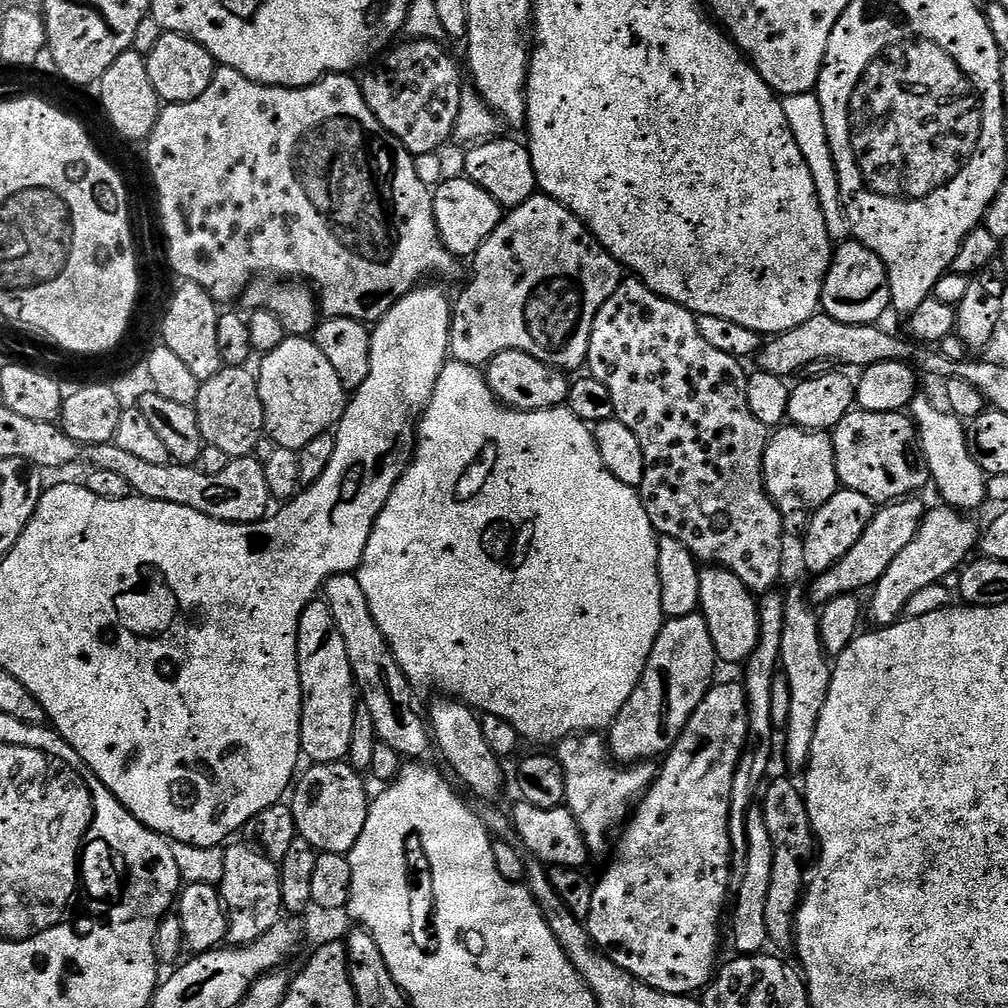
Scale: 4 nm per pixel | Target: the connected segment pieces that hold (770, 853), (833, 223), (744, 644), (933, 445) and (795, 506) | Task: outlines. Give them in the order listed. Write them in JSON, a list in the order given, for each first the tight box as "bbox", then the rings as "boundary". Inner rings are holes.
[{"bbox":[730,806,774,956],"boundary":[[[754,806],[748,812],[746,820],[746,838],[748,839],[748,853],[746,862],[742,865],[744,877],[740,880],[740,889],[735,889],[734,904],[736,900],[736,909],[731,909],[730,920],[732,916],[732,940],[736,943],[736,952],[745,956],[754,956],[765,951],[764,947],[769,947],[768,927],[766,926],[766,898],[770,898],[770,878],[774,878],[774,842],[770,838],[770,830],[766,830],[764,821],[763,807]]]},{"bbox":[782,92,852,242],"boundary":[[[812,92],[785,96],[782,103],[788,125],[794,134],[794,142],[798,142],[798,150],[802,150],[802,158],[806,158],[806,166],[810,166],[810,174],[814,178],[816,187],[816,197],[820,199],[822,214],[826,218],[826,230],[834,242],[843,242],[852,236],[852,227],[844,213],[844,203],[840,197],[838,174],[834,166],[830,138],[826,136],[826,121],[822,118],[822,106]]]},{"bbox":[699,566,760,665],"boundary":[[[708,566],[700,573],[699,611],[706,618],[717,657],[728,664],[743,665],[760,645],[760,609],[757,597],[730,569]]]},{"bbox":[910,394,988,510],"boundary":[[[924,394],[917,395],[910,405],[910,416],[918,429],[918,443],[928,464],[931,483],[936,484],[945,505],[957,510],[972,510],[988,500],[988,481],[980,469],[973,449],[970,447],[970,436],[960,417],[953,416],[951,411],[931,404]]]},{"bbox":[764,426,841,533],"boundary":[[[781,426],[771,433],[764,455],[764,484],[769,498],[776,504],[789,533],[803,533],[812,516],[841,487],[836,473],[836,455],[831,435],[807,432],[804,428]]]}]

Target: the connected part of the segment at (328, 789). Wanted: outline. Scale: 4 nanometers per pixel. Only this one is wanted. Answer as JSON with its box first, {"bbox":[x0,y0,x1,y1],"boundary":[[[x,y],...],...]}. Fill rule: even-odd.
{"bbox":[290,762,370,854],"boundary":[[[347,762],[312,764],[295,785],[296,797],[290,800],[299,839],[310,842],[317,853],[346,854],[358,842],[366,826],[370,795],[364,789],[365,777]]]}

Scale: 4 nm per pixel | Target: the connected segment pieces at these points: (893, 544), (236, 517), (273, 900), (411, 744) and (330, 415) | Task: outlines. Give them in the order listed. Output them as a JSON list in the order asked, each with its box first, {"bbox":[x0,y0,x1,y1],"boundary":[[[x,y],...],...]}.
[{"bbox":[810,497,926,604],"boundary":[[[907,497],[883,505],[872,517],[862,538],[858,540],[850,553],[846,554],[828,571],[819,573],[810,591],[813,601],[825,604],[834,597],[853,595],[864,589],[875,587],[882,574],[890,568],[891,562],[913,541],[924,519],[926,506],[919,497]]]},{"bbox":[86,442,273,526],"boundary":[[[114,442],[89,447],[86,456],[92,459],[93,469],[114,470],[114,474],[126,478],[133,493],[145,501],[186,506],[190,512],[206,514],[211,520],[221,520],[229,526],[257,524],[269,515],[268,504],[273,503],[270,486],[266,486],[263,463],[255,455],[233,458],[222,474],[202,474],[194,466],[175,462],[154,466],[122,450],[122,446]]]},{"bbox":[218,842,284,946],"boundary":[[[232,842],[223,849],[225,856],[225,872],[218,883],[220,897],[224,899],[224,907],[228,914],[228,939],[227,943],[232,946],[252,944],[258,938],[269,932],[271,928],[279,924],[284,912],[282,902],[282,886],[280,885],[280,869],[277,861],[264,855],[259,847],[248,844],[236,844]]]},{"bbox":[322,574,430,758],"boundary":[[[345,574],[342,576],[327,577],[322,589],[322,596],[329,606],[334,616],[336,628],[345,639],[346,652],[349,654],[350,666],[352,667],[352,677],[356,680],[359,699],[363,707],[370,710],[374,718],[374,730],[377,741],[393,748],[404,758],[424,758],[430,748],[430,728],[426,723],[426,716],[420,713],[420,708],[416,705],[417,693],[414,691],[412,683],[406,678],[406,674],[398,666],[398,662],[392,653],[392,647],[386,642],[382,630],[378,630],[378,622],[374,622],[374,614],[370,614],[370,602],[366,602],[366,593],[360,585],[360,577],[356,574]]]},{"bbox":[256,335,350,452],"boundary":[[[289,335],[278,350],[263,353],[261,360],[256,385],[262,398],[264,431],[275,447],[299,452],[306,442],[314,442],[318,434],[332,432],[339,425],[350,396],[315,339]]]}]

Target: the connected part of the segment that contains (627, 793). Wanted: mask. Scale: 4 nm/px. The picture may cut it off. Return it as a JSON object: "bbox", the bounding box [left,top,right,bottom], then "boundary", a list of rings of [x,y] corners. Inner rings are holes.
{"bbox":[554,734,658,854],"boundary":[[[600,734],[567,736],[554,748],[554,755],[564,767],[564,777],[568,780],[566,807],[576,816],[589,853],[592,854],[607,850],[608,835],[625,823],[634,805],[658,775],[657,765],[652,762],[637,762],[621,767],[610,751],[609,741],[602,737]]]}

